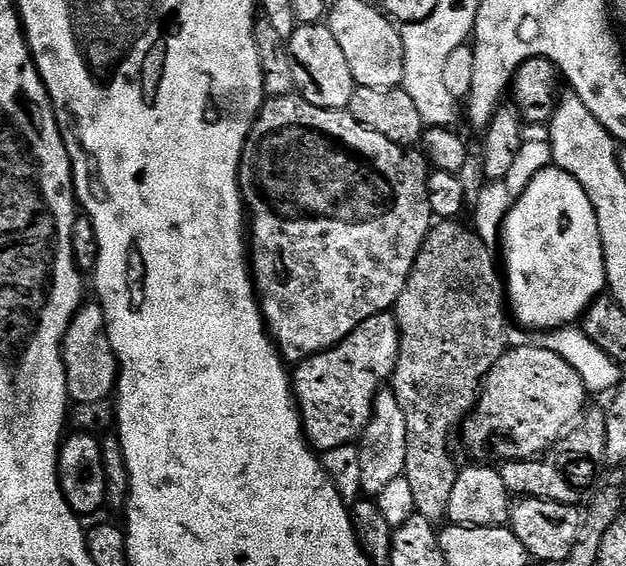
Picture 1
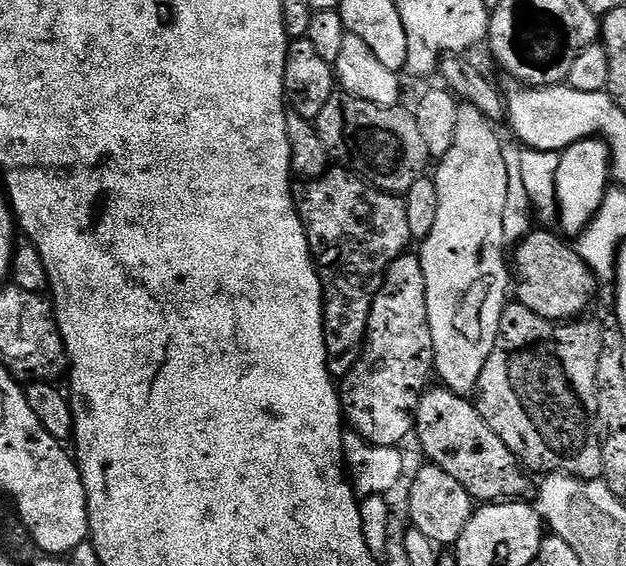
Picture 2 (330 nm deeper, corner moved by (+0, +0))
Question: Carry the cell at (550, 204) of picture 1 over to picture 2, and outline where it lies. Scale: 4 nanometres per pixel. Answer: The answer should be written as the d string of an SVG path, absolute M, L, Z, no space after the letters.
M599 138L579 140L559 153L556 162L556 207L559 231L565 237L576 238L587 228L610 191L610 153Z

